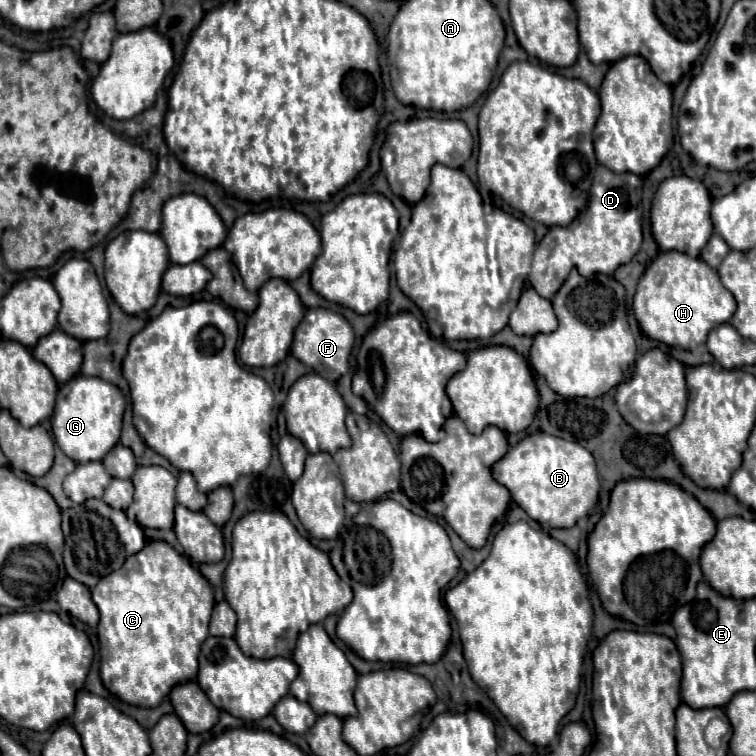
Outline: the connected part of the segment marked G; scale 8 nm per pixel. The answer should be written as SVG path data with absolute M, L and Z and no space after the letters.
M76 375L60 385L52 415L52 435L55 443L76 463L100 461L118 441L122 429L126 399L122 391L100 377Z

